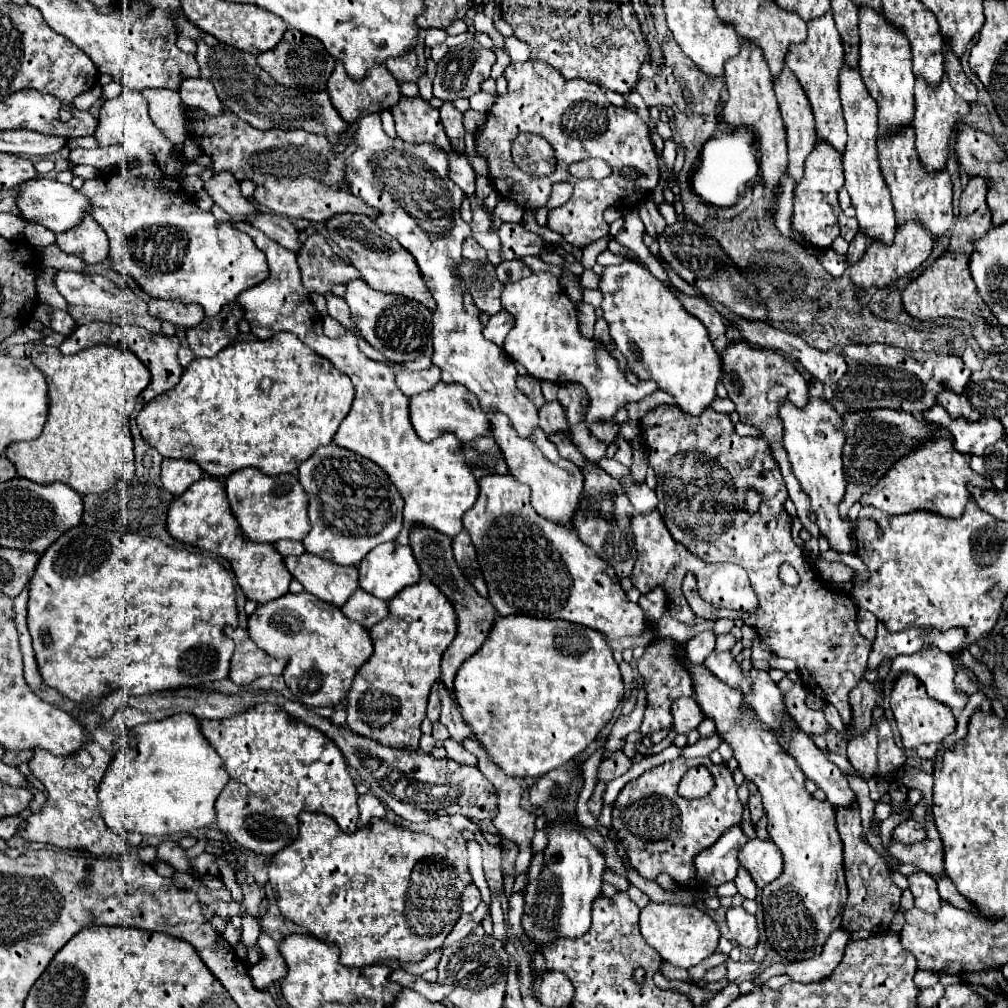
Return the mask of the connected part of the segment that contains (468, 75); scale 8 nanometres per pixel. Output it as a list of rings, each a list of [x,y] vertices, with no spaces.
[[[475,42],[449,48],[437,64],[433,96],[449,102],[453,96],[471,98],[481,90],[481,82],[489,78],[493,64],[495,54]]]

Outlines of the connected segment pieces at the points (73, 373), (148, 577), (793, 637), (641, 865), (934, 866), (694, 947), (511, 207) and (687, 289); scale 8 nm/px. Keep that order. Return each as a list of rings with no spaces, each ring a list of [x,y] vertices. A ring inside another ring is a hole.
[[[35,344],[31,362],[43,372],[49,386],[49,416],[43,434],[35,440],[9,444],[5,456],[17,466],[17,474],[31,482],[63,482],[79,494],[95,494],[109,490],[117,480],[131,480],[135,476],[133,462],[133,436],[129,430],[129,416],[135,408],[137,396],[149,384],[149,370],[133,354],[113,344],[97,344],[73,356],[61,354],[59,348]]]
[[[79,524],[67,530],[55,544],[51,544],[39,560],[39,566],[31,578],[29,586],[29,604],[27,604],[27,626],[33,638],[33,650],[39,664],[39,672],[55,688],[59,694],[67,696],[73,702],[95,700],[109,694],[115,688],[127,688],[131,694],[151,694],[165,688],[177,688],[185,684],[201,684],[209,680],[223,680],[229,676],[229,662],[233,656],[233,640],[225,638],[223,628],[227,624],[237,624],[237,602],[235,602],[235,586],[229,572],[211,556],[195,554],[189,550],[167,546],[157,538],[143,538],[139,534],[129,532],[113,532],[95,526]]]
[[[663,404],[641,418],[641,438],[649,450],[649,466],[657,474],[657,510],[661,512],[673,540],[705,562],[731,562],[747,570],[751,586],[759,598],[759,608],[747,615],[749,626],[757,630],[759,638],[773,650],[773,654],[795,660],[807,692],[833,704],[845,726],[851,726],[853,710],[849,704],[849,692],[865,674],[871,642],[857,630],[857,606],[853,604],[853,598],[849,598],[849,592],[831,588],[823,582],[811,566],[805,550],[795,544],[791,536],[791,516],[783,506],[787,500],[785,482],[771,456],[769,444],[763,438],[739,436],[729,414],[719,414],[713,408],[707,408],[701,416],[691,416],[669,404]],[[745,490],[757,490],[757,494],[761,494],[757,514],[745,514]],[[783,562],[793,564],[797,570],[801,578],[797,586],[785,586],[779,580],[777,568]]]
[[[677,758],[651,768],[639,778],[631,780],[619,792],[613,806],[613,828],[617,830],[617,836],[621,838],[635,870],[647,880],[655,880],[657,874],[667,872],[679,884],[693,882],[695,876],[689,876],[693,872],[693,858],[701,850],[713,846],[725,834],[725,830],[739,826],[741,820],[743,806],[737,798],[737,786],[731,772],[725,764],[713,764],[709,758]],[[697,764],[705,764],[711,770],[715,776],[715,788],[705,798],[687,800],[677,794],[677,786],[685,772]]]
[[[929,824],[925,842],[905,845],[900,842],[891,842],[889,852],[903,862],[913,864],[917,870],[923,870],[931,874],[933,878],[945,878],[944,848],[939,832],[935,830],[935,824]]]
[[[649,902],[643,910],[641,910],[641,934],[645,938],[645,942],[655,948],[659,952],[659,956],[677,966],[677,968],[691,968],[695,964],[699,964],[701,960],[709,958],[719,942],[719,926],[715,924],[715,920],[711,916],[707,916],[705,912],[701,912],[695,906],[683,906],[683,904],[657,904],[657,902]]]
[[[501,199],[492,214],[494,217],[499,217],[503,222],[520,223],[524,210],[513,201]]]
[[[659,256],[659,262],[661,262],[661,266],[663,266],[665,274],[669,276],[671,284],[673,284],[675,288],[679,288],[679,290],[681,290],[681,292],[685,292],[685,294],[697,294],[697,292],[695,292],[695,290],[693,290],[693,288],[691,288],[691,286],[685,282],[685,280],[681,280],[681,278],[677,278],[677,276],[675,276],[675,270],[671,270],[671,266],[669,266],[669,264],[665,264],[661,256]]]

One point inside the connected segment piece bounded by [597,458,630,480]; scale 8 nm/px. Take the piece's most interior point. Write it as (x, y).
(612, 467)

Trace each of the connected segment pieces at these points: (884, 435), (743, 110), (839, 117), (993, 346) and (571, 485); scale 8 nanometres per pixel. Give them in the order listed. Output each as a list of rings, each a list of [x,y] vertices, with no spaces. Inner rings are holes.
[[[879,408],[879,410],[861,410],[861,412],[851,412],[843,416],[845,420],[845,446],[843,454],[855,454],[855,456],[843,456],[843,468],[849,470],[847,476],[847,492],[845,498],[839,506],[841,514],[847,514],[849,508],[877,484],[877,480],[891,468],[895,460],[911,452],[915,446],[925,442],[925,438],[931,434],[933,426],[927,424],[925,420],[917,420],[909,412],[903,410],[889,410],[889,408]],[[871,468],[877,468],[877,476],[871,472]]]
[[[741,40],[741,52],[725,62],[725,84],[729,90],[729,100],[723,108],[723,118],[731,126],[747,126],[757,134],[759,140],[759,160],[761,160],[761,178],[767,190],[775,190],[779,178],[787,170],[787,134],[785,124],[777,106],[773,92],[773,76],[769,74],[767,62],[753,46],[753,42]]]
[[[829,10],[821,18],[813,18],[813,22],[807,22],[809,34],[807,40],[801,44],[789,46],[789,54],[785,56],[785,64],[793,70],[793,74],[799,78],[817,124],[817,138],[833,144],[839,152],[845,150],[847,134],[845,134],[845,120],[843,110],[839,102],[839,68],[843,62],[843,42],[837,32],[837,26],[833,22],[833,12]]]
[[[969,178],[967,186],[963,188],[963,194],[961,194],[959,216],[957,216],[955,228],[951,232],[947,250],[931,266],[927,266],[917,278],[913,278],[901,296],[903,296],[903,308],[913,318],[933,320],[933,322],[937,318],[945,318],[945,316],[967,320],[973,326],[973,334],[975,334],[975,340],[979,342],[981,350],[995,352],[1003,346],[1001,324],[991,314],[991,310],[985,308],[985,302],[979,298],[977,288],[969,274],[969,256],[973,252],[973,242],[977,238],[981,238],[991,224],[991,214],[989,214],[987,202],[985,202],[985,194],[987,194],[985,178]]]
[[[495,414],[491,418],[491,432],[507,460],[511,476],[531,488],[531,506],[535,508],[535,512],[555,524],[571,524],[573,514],[577,514],[583,490],[581,468],[561,458],[557,454],[557,448],[547,440],[541,430],[535,430],[531,438],[519,438],[505,414]]]

